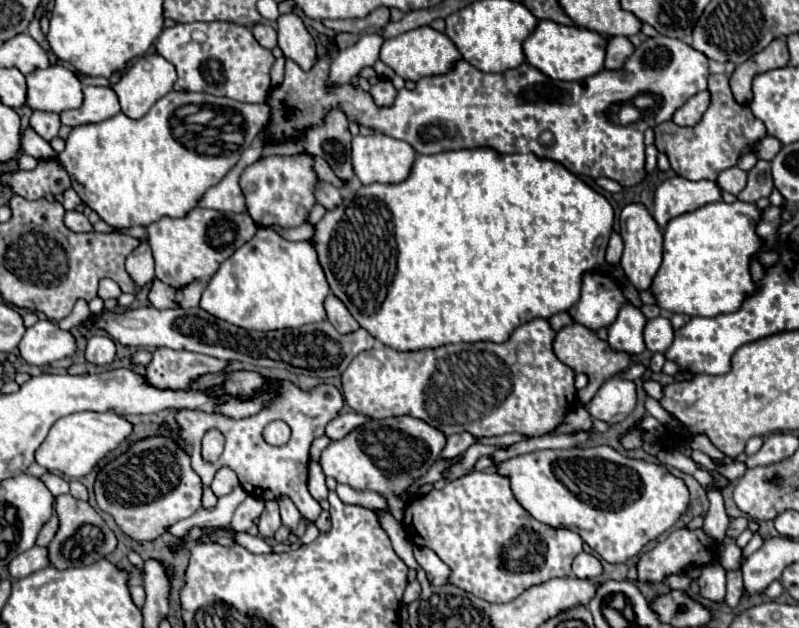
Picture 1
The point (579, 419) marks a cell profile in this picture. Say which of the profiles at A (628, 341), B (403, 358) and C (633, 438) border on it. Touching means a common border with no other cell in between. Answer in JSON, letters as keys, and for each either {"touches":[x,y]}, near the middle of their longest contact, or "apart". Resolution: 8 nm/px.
{"A":"apart","B":{"touches":[564,420]},"C":"apart"}

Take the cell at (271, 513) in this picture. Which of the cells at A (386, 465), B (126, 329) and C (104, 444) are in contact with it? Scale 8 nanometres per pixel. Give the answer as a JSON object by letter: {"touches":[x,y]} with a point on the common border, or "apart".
{"A":"apart","B":"apart","C":"apart"}

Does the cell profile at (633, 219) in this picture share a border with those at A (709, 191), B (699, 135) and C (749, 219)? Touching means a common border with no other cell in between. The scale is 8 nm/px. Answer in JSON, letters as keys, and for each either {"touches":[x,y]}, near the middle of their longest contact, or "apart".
{"A":{"touches":[655,220]},"B":"apart","C":{"touches":[661,259]}}

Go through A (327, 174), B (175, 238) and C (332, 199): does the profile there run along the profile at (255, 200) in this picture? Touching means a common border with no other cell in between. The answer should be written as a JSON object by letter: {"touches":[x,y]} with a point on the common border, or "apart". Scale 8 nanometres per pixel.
{"A":{"touches":[312,167]},"B":{"touches":[253,219]},"C":{"touches":[314,191]}}

